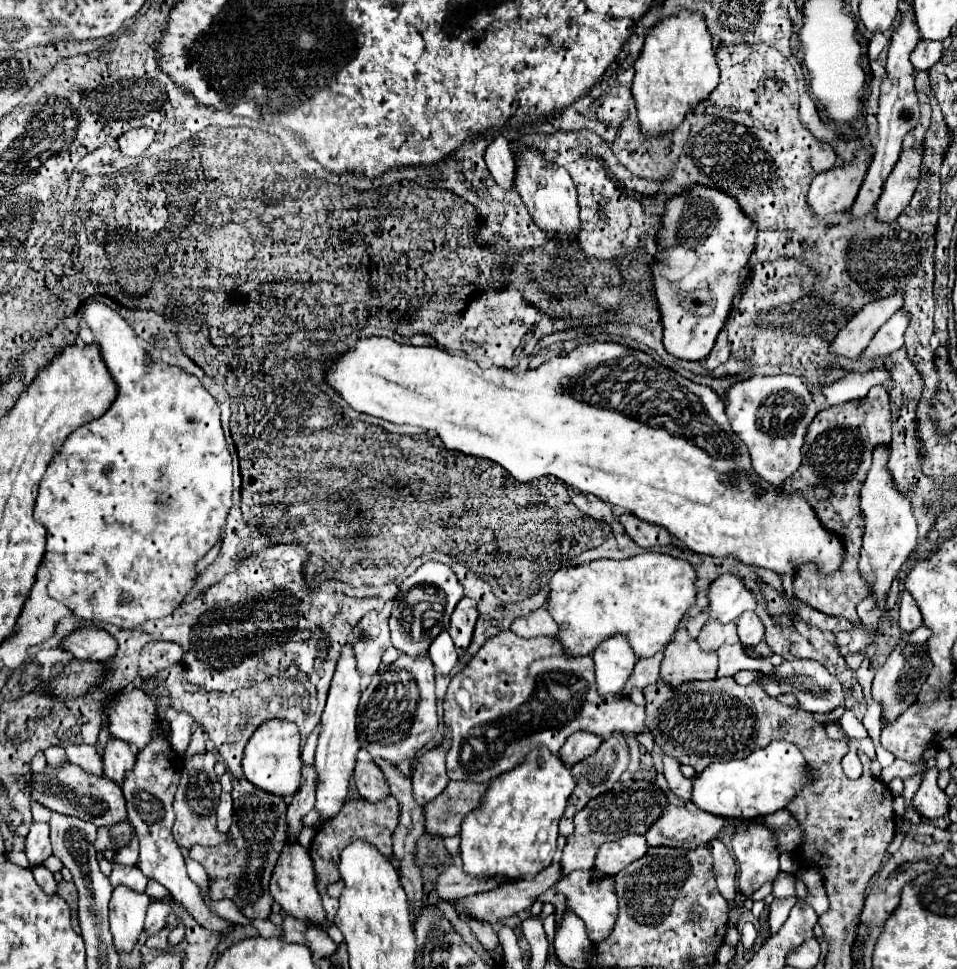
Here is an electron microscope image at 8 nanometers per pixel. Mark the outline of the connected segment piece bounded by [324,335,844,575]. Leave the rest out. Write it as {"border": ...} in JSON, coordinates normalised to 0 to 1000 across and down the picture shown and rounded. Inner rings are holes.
{"border":[[[378,348],[372,352],[372,358],[364,360],[359,366],[351,368],[341,385],[339,385],[339,393],[343,399],[347,399],[349,404],[353,404],[353,408],[357,408],[357,412],[372,424],[376,426],[385,426],[391,430],[397,430],[401,434],[408,437],[424,437],[424,439],[435,439],[441,441],[445,445],[456,445],[460,449],[460,453],[466,457],[466,461],[470,465],[483,465],[487,470],[493,472],[504,472],[504,474],[512,474],[516,478],[520,478],[522,482],[527,482],[537,494],[552,498],[556,494],[562,494],[566,490],[579,490],[583,494],[587,494],[591,501],[602,503],[608,509],[617,509],[633,519],[642,519],[652,523],[654,527],[658,527],[660,531],[665,531],[671,538],[690,542],[694,546],[698,546],[698,550],[702,554],[706,554],[713,562],[717,562],[721,569],[734,571],[734,573],[742,573],[742,575],[761,575],[765,573],[767,577],[773,577],[775,581],[782,583],[790,583],[790,585],[798,585],[798,587],[807,587],[813,593],[830,593],[834,589],[834,583],[838,583],[840,579],[851,579],[855,589],[859,593],[865,593],[869,589],[874,589],[878,585],[878,579],[882,575],[882,560],[876,552],[869,552],[867,548],[863,548],[853,529],[848,527],[848,523],[844,521],[844,517],[836,511],[817,511],[815,505],[807,505],[807,501],[803,501],[800,496],[796,496],[794,492],[790,492],[790,488],[784,482],[784,472],[782,472],[782,463],[777,461],[777,457],[773,455],[773,451],[763,443],[761,430],[757,426],[757,414],[752,414],[752,410],[738,397],[725,395],[717,389],[713,389],[711,385],[690,377],[688,373],[683,373],[677,364],[669,362],[669,360],[660,360],[648,354],[639,354],[639,352],[621,352],[621,354],[608,354],[604,358],[600,358],[594,366],[587,368],[577,368],[575,373],[566,375],[560,381],[552,381],[548,385],[535,385],[533,381],[525,381],[525,379],[512,379],[512,381],[504,381],[497,373],[489,370],[487,366],[472,366],[466,360],[458,360],[458,358],[433,358],[433,356],[422,356],[422,354],[414,354],[412,350],[405,348]],[[761,486],[769,486],[771,488],[771,503],[761,503],[754,498],[754,490]]]}

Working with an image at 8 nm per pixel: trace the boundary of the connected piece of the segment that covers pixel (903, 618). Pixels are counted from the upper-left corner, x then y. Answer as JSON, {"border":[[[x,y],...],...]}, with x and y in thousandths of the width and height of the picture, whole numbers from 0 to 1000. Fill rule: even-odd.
{"border":[[[943,610],[940,614],[940,649],[945,653],[953,653],[963,645],[961,628],[957,626],[957,620],[953,618],[951,610]]]}

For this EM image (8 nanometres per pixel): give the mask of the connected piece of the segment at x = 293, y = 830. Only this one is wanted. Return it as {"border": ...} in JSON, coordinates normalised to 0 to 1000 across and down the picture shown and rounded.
{"border":[[[324,789],[316,792],[318,808],[309,816],[307,825],[301,831],[301,868],[309,868],[313,856],[316,856],[316,843],[328,833],[326,816],[330,816],[330,794]]]}

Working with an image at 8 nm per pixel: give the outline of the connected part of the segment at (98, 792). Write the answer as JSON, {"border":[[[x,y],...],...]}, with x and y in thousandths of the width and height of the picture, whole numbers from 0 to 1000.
{"border":[[[67,787],[63,792],[48,789],[46,794],[46,831],[52,837],[84,843],[92,849],[98,849],[100,853],[115,853],[123,849],[125,845],[132,845],[132,833],[130,833],[130,820],[125,816],[125,810],[117,808],[113,802],[102,802],[77,787]]]}

